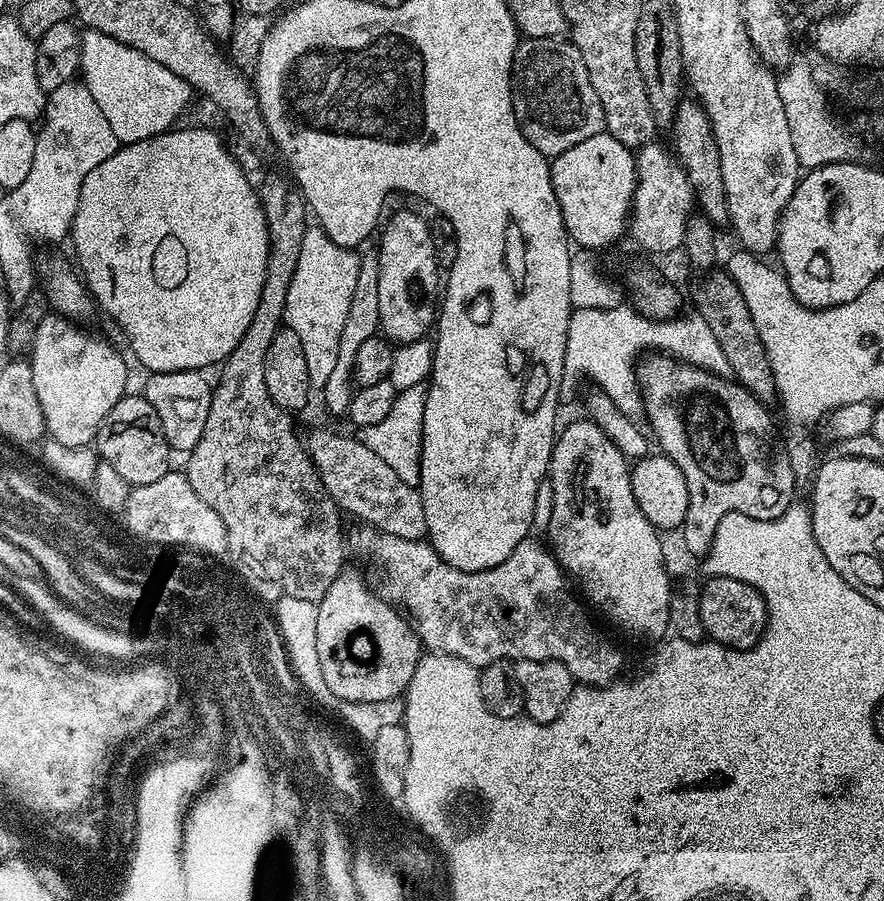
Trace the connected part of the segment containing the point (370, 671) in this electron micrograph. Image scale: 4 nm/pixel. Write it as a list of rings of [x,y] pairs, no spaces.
[[[341,571],[340,576],[330,582],[330,590],[326,590],[324,597],[316,604],[316,641],[322,678],[326,678],[326,686],[330,686],[330,690],[340,701],[373,704],[403,697],[408,690],[410,678],[414,678],[414,666],[418,666],[422,655],[422,645],[416,637],[416,629],[387,599],[379,595],[376,597],[354,573],[348,571]]]

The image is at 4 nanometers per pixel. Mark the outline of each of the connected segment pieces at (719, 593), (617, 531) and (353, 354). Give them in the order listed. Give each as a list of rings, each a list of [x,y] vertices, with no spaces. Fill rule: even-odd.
[[[717,574],[703,581],[700,609],[704,635],[709,641],[725,644],[727,648],[752,648],[764,636],[768,624],[768,604],[754,586]]]
[[[583,418],[584,420],[576,420],[573,424],[568,424],[559,429],[556,437],[556,444],[552,447],[552,467],[550,469],[550,479],[552,481],[552,493],[554,494],[554,510],[550,514],[550,526],[546,529],[546,536],[552,539],[550,543],[550,551],[556,560],[564,569],[565,573],[573,581],[574,579],[580,583],[579,591],[584,591],[583,599],[589,605],[593,604],[606,619],[612,624],[617,624],[624,632],[629,632],[632,636],[645,636],[648,640],[659,641],[663,632],[669,631],[668,627],[668,607],[670,606],[670,598],[672,597],[673,585],[668,584],[668,568],[664,565],[664,548],[660,545],[662,539],[661,533],[646,518],[646,514],[642,514],[642,510],[638,510],[638,502],[634,502],[634,490],[632,489],[632,473],[630,471],[630,461],[628,457],[622,454],[622,450],[618,450],[618,446],[614,446],[612,439],[597,426],[591,418]]]
[[[363,255],[361,257],[358,283],[351,298],[350,311],[346,318],[346,323],[342,328],[342,338],[339,339],[337,361],[334,369],[326,380],[326,386],[320,390],[325,401],[327,411],[331,414],[345,415],[348,411],[349,402],[352,401],[354,391],[353,378],[355,375],[355,366],[358,349],[374,335],[379,333],[380,315],[379,293],[378,293],[378,274],[380,268],[380,259],[377,255]]]

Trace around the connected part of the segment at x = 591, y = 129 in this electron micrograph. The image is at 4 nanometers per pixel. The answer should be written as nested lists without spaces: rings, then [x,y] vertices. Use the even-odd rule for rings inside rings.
[[[524,38],[517,43],[512,59],[512,108],[516,111],[516,121],[530,146],[549,158],[605,131],[602,103],[591,85],[586,62],[580,49],[564,38]]]

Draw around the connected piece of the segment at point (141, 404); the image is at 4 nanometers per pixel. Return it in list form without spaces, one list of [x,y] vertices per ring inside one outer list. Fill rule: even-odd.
[[[126,394],[116,403],[114,410],[110,410],[96,436],[94,448],[99,459],[114,466],[114,470],[118,470],[122,478],[126,478],[129,486],[154,482],[170,470],[170,449],[162,434],[162,422],[158,422],[154,406],[150,406],[150,402],[140,394]]]

